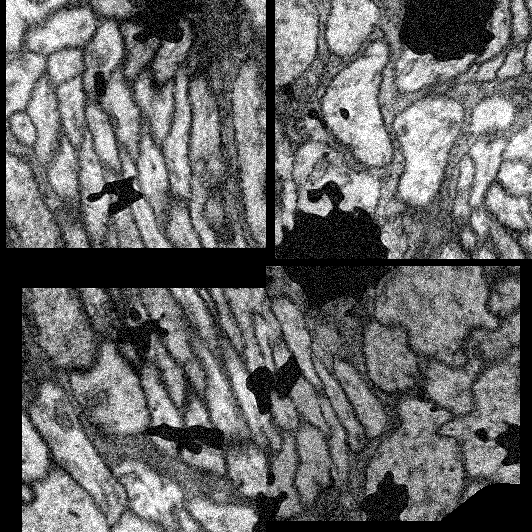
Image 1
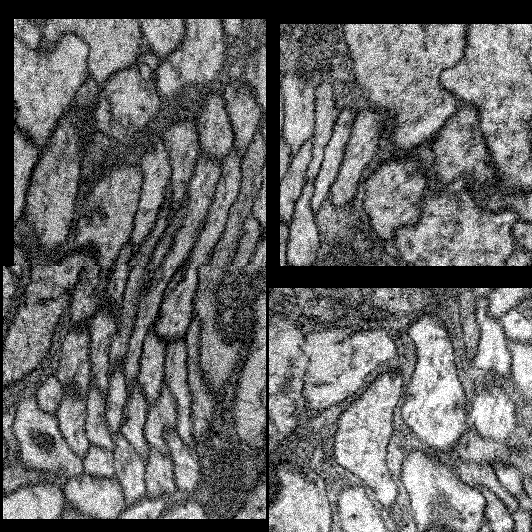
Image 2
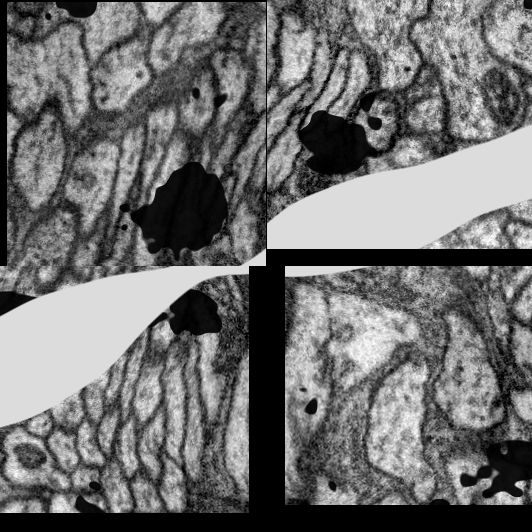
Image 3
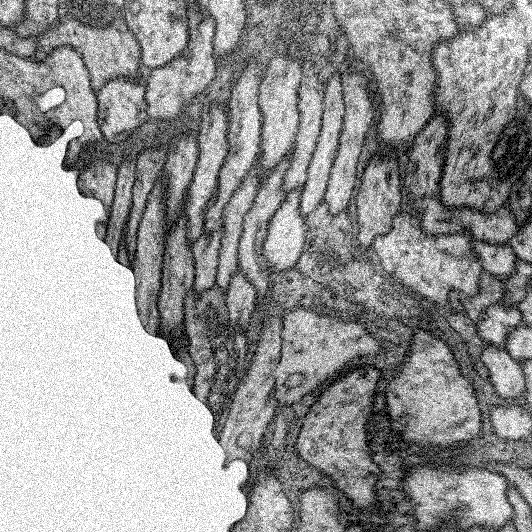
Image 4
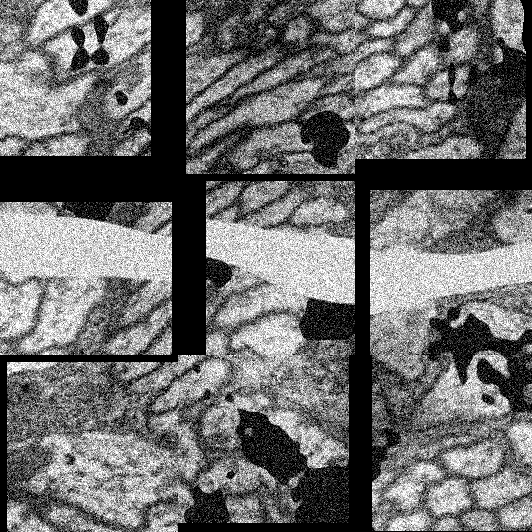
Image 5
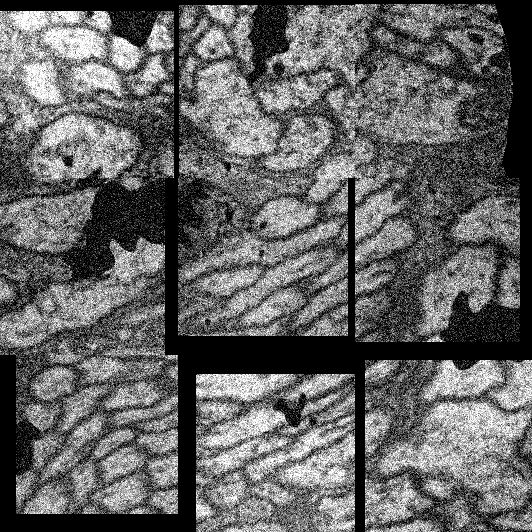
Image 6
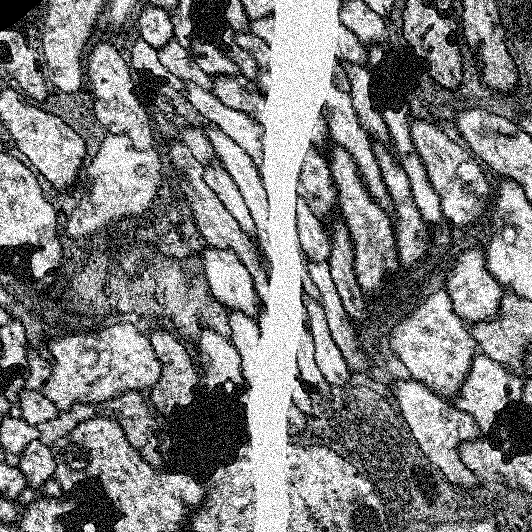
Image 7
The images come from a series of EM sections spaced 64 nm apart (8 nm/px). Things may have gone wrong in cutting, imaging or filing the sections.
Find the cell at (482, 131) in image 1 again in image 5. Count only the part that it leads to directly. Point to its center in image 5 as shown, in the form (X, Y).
(529, 445)

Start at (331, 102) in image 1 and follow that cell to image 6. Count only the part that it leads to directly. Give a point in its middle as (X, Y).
(57, 223)

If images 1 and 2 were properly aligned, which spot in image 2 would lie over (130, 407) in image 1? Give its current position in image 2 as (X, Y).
(127, 184)

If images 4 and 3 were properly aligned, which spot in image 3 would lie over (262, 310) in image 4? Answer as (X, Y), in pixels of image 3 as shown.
(300, 284)

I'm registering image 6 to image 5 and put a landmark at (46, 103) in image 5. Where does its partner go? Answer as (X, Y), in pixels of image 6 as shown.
(457, 443)

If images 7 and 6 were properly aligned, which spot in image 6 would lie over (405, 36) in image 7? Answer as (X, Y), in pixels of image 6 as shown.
(214, 530)

